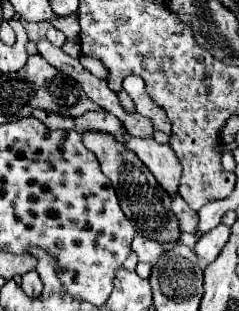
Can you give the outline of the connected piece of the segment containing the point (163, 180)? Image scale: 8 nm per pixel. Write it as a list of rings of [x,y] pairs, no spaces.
[[[130,137],[126,147],[138,155],[138,159],[152,171],[152,175],[170,195],[176,193],[182,169],[176,159],[176,153],[168,143],[158,143],[154,137],[150,139]]]

